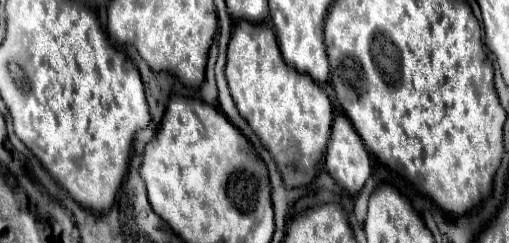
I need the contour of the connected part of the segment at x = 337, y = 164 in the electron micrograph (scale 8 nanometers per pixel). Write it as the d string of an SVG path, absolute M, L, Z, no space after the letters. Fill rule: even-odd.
M342 112L336 114L332 136L326 148L326 170L330 176L356 196L370 176L370 156L352 122Z

